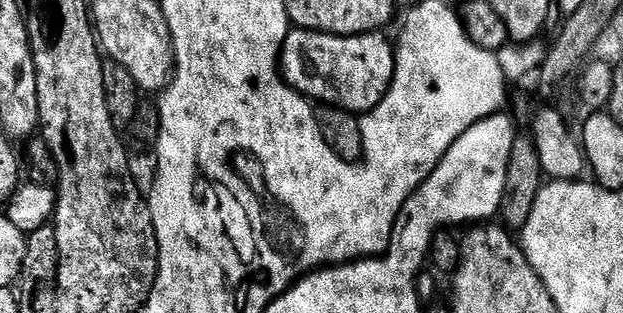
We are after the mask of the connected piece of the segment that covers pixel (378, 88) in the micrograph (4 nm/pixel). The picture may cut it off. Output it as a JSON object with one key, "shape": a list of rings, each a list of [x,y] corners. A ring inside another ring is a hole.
{"shape":[[[291,28],[282,44],[280,72],[287,85],[314,103],[334,105],[355,115],[365,115],[385,101],[386,93],[394,82],[394,55],[392,47],[381,32],[362,33],[358,37],[337,37],[331,33],[313,33],[311,29]]]}

